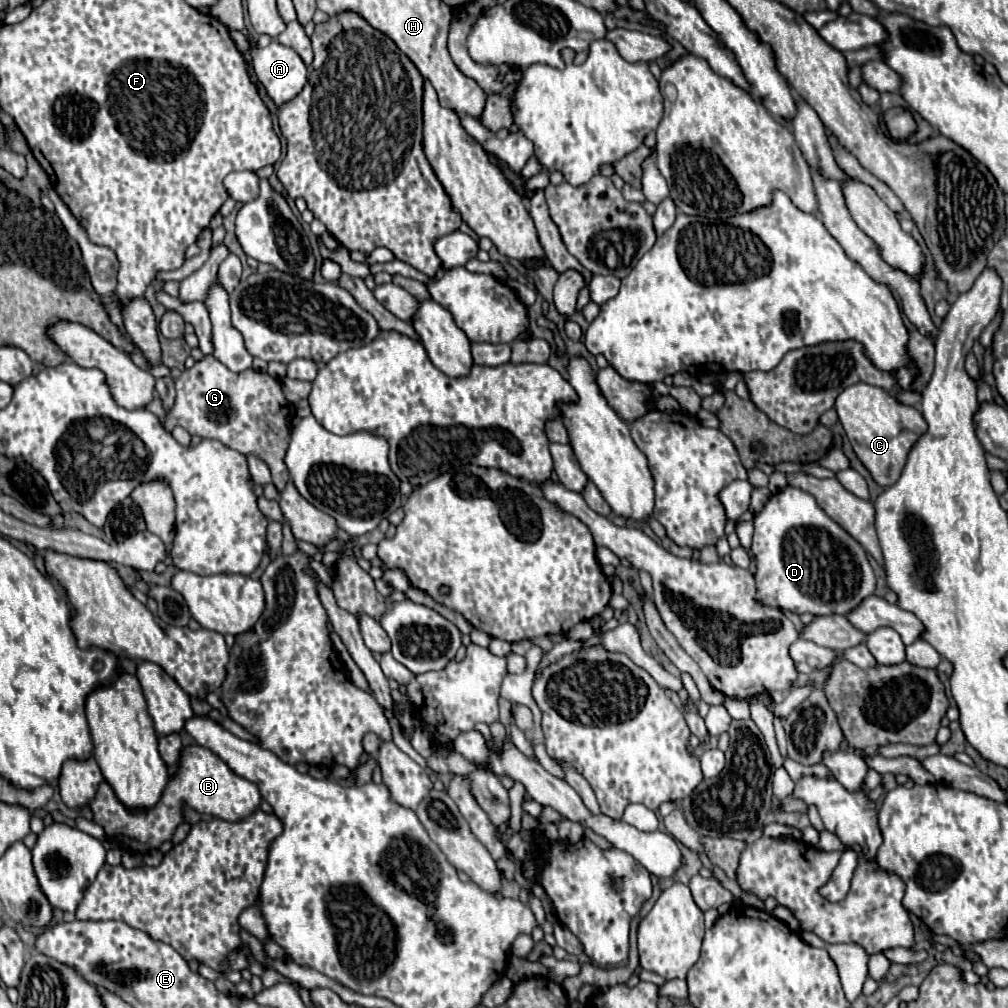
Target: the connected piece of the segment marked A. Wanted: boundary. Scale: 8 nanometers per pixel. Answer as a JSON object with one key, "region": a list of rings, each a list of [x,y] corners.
{"region":[[[271,40],[267,48],[251,44],[249,52],[253,56],[253,68],[259,82],[277,106],[293,100],[303,90],[307,82],[307,68],[293,48]]]}

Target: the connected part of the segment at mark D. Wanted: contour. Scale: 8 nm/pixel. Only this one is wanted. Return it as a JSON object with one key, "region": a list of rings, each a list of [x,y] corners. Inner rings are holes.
{"region":[[[785,486],[773,494],[753,520],[757,600],[795,614],[847,614],[875,592],[875,574],[865,550],[833,522],[801,488]]]}

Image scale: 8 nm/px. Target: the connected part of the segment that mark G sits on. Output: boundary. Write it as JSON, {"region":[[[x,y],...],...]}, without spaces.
{"region":[[[203,356],[199,362],[195,362],[193,368],[183,370],[183,374],[175,380],[175,386],[177,386],[177,400],[165,420],[165,428],[169,432],[173,430],[173,426],[183,426],[191,436],[213,438],[233,450],[239,450],[241,454],[255,454],[269,464],[271,478],[277,490],[285,488],[285,482],[289,480],[289,470],[283,458],[289,446],[289,432],[291,432],[287,416],[293,416],[295,411],[293,405],[285,400],[277,378],[269,376],[267,372],[257,372],[253,368],[235,374],[227,366],[223,366],[219,360],[215,360],[213,356]]]}

